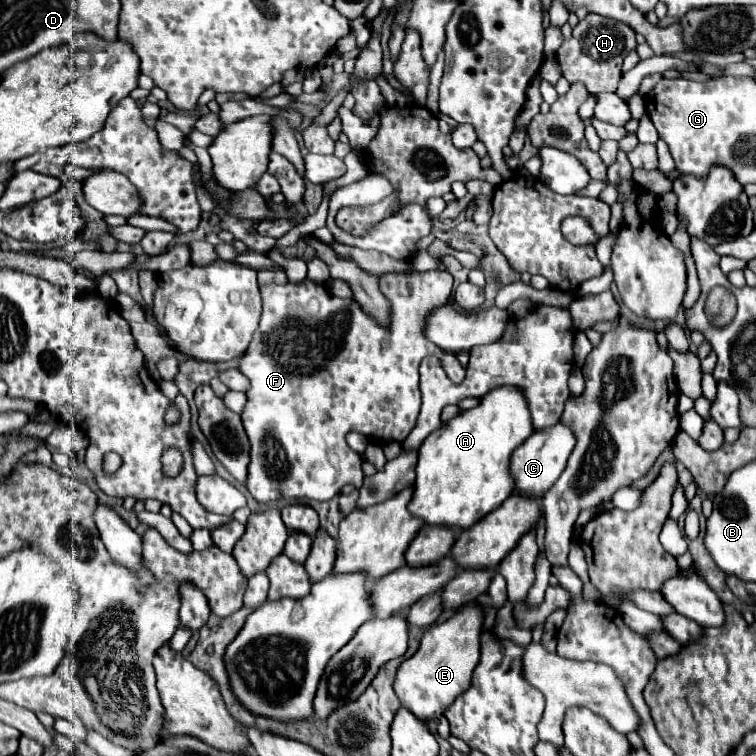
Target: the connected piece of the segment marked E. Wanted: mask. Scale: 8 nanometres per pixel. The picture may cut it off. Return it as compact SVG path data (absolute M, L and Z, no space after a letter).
M477 603L463 605L445 623L435 623L425 631L417 653L407 659L395 673L393 691L401 705L419 721L439 719L457 695L469 689L471 673L479 663L479 633L483 629L483 613Z

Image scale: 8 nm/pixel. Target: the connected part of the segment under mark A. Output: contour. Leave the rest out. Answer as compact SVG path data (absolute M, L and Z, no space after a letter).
M499 387L487 393L477 407L443 423L419 447L417 479L407 505L409 513L423 519L425 525L473 527L511 495L509 457L531 433L531 415L521 391L515 387Z

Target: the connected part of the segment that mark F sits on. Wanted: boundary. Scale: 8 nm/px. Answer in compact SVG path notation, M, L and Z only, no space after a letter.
M437 269L425 273L383 273L379 277L379 287L391 303L389 327L379 325L375 317L365 313L355 299L333 297L323 283L315 283L311 279L297 285L287 283L261 289L261 323L239 365L251 381L241 419L251 441L247 489L257 501L269 503L281 497L309 497L327 501L347 483L361 487L361 459L349 449L345 435L349 431L359 431L381 443L403 441L415 427L421 407L419 363L423 357L439 357L447 377L453 383L460 384L464 380L466 371L457 361L455 353L443 351L423 337L423 321L433 307L447 303L453 289L453 275Z

